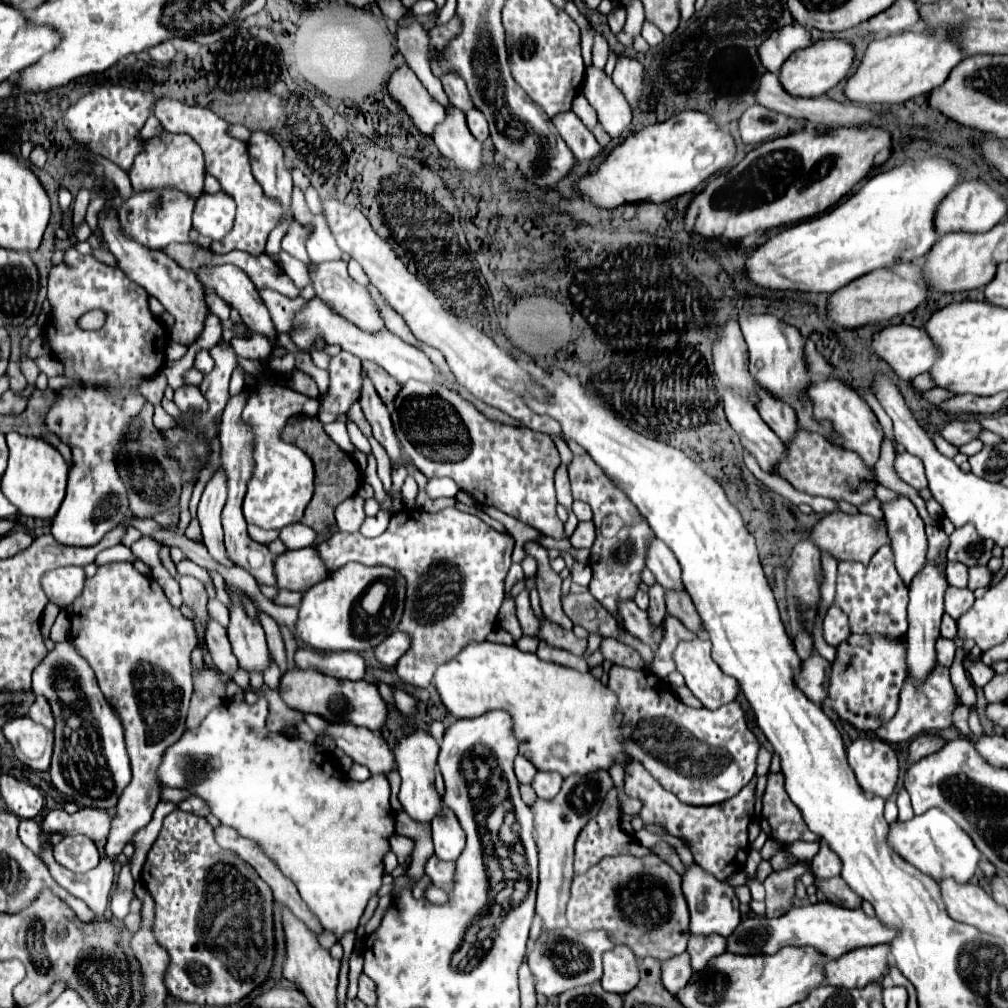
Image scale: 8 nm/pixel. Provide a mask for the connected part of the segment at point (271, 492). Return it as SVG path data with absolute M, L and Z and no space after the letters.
M259 382L249 388L241 422L253 430L253 460L257 464L243 502L247 524L255 524L263 530L281 530L303 518L303 510L313 496L313 462L301 448L283 442L281 432L289 418L305 408L317 408L317 400L279 384Z

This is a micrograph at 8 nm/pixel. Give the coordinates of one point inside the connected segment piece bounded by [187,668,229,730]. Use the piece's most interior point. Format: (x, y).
(209, 693)

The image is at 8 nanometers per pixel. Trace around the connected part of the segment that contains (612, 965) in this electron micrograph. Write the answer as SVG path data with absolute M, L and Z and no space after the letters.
M627 946L607 950L603 954L603 978L601 986L605 992L627 994L639 982L637 958Z

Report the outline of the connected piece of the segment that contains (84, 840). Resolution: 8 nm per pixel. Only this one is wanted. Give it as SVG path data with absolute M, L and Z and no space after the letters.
M67 836L53 846L55 860L71 872L89 872L99 864L99 850L87 836Z

